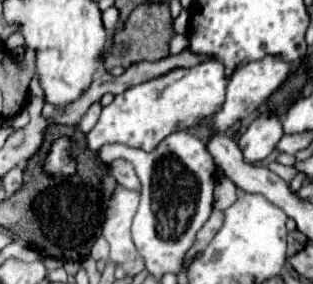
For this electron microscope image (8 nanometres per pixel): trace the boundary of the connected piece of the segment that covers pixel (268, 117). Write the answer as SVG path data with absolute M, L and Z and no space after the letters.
M273 111L261 113L249 125L249 129L239 137L239 145L241 145L245 161L249 161L249 163L263 161L269 153L275 151L275 147L283 135L285 133L283 133L281 119L275 113Z

